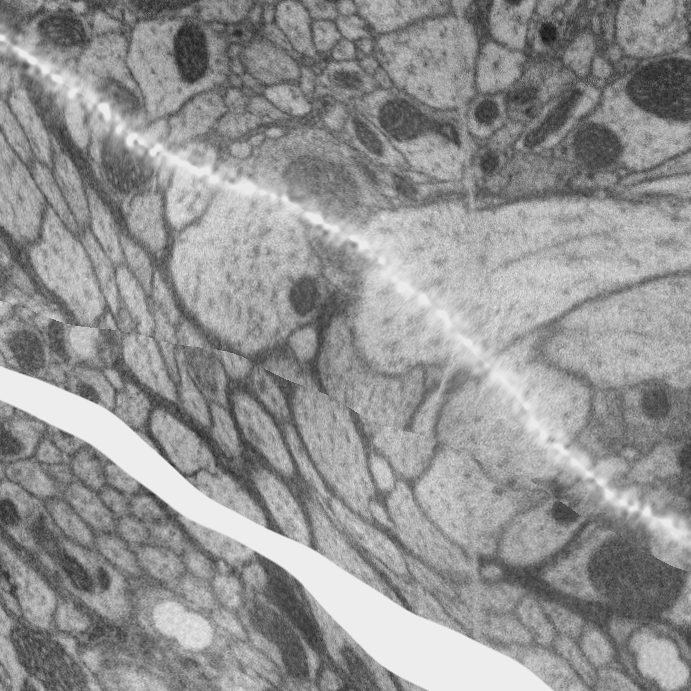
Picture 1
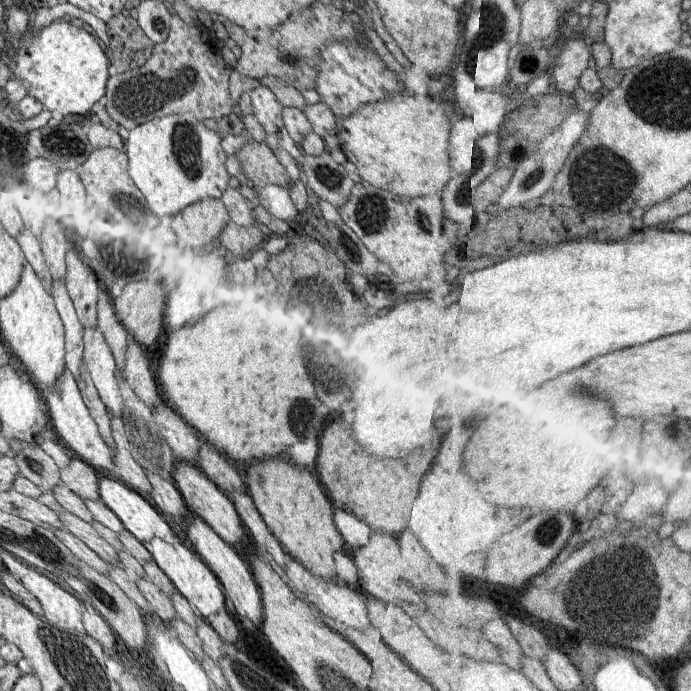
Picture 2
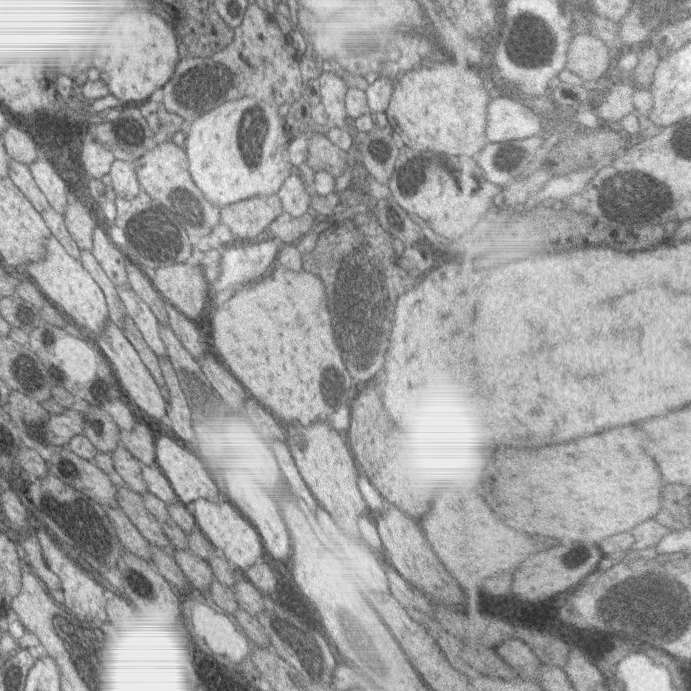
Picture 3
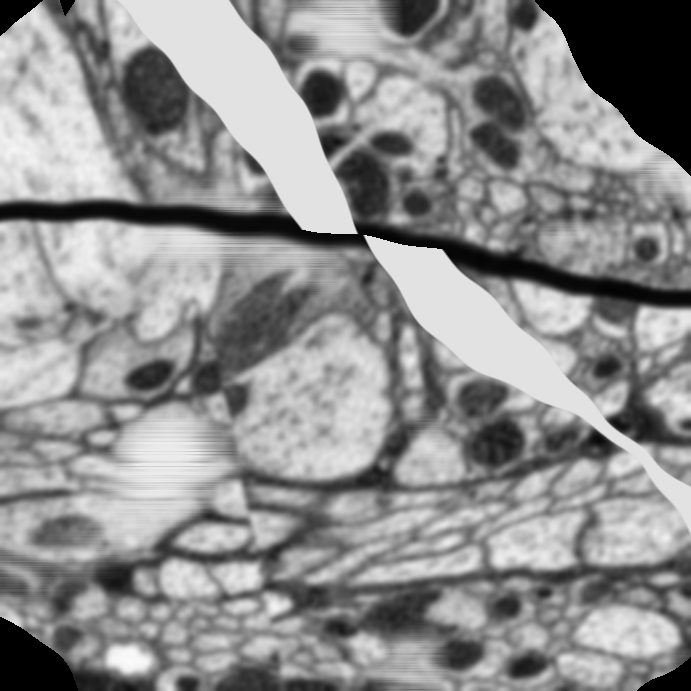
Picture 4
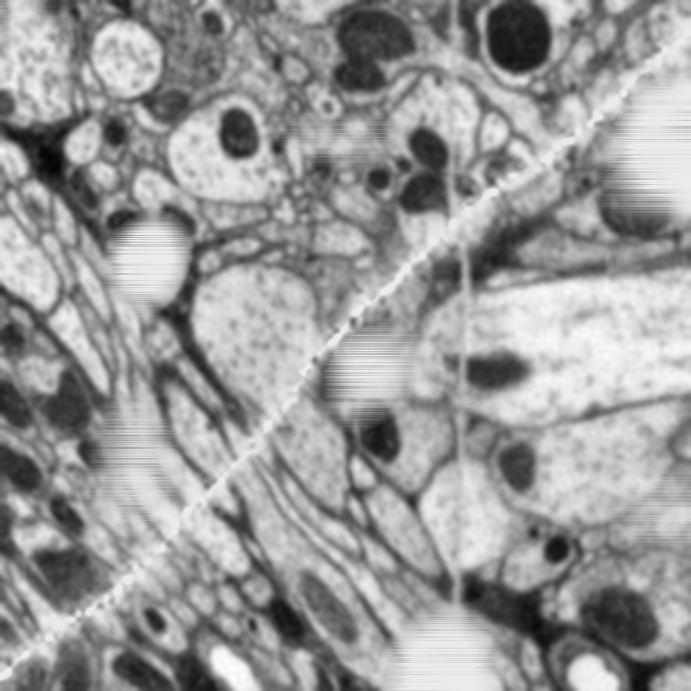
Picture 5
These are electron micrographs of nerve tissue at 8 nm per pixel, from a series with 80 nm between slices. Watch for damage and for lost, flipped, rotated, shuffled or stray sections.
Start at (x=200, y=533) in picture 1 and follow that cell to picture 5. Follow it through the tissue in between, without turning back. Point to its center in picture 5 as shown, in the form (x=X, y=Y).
(x=219, y=539)

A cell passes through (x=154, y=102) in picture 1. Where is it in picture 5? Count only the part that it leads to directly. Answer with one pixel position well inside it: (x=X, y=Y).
(x=227, y=152)

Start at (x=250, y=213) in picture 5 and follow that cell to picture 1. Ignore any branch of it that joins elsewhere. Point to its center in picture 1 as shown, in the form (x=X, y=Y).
(x=196, y=119)

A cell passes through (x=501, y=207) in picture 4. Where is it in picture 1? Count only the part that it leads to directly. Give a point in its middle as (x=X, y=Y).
(x=292, y=18)

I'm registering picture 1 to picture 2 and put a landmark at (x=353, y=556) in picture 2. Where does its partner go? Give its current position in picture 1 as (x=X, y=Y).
(x=380, y=495)

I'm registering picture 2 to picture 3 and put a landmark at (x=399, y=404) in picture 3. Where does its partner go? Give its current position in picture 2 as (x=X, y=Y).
(x=382, y=430)

